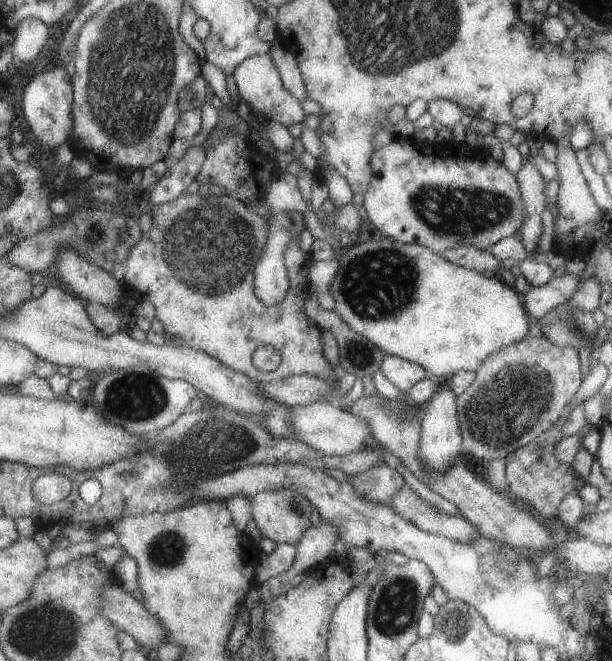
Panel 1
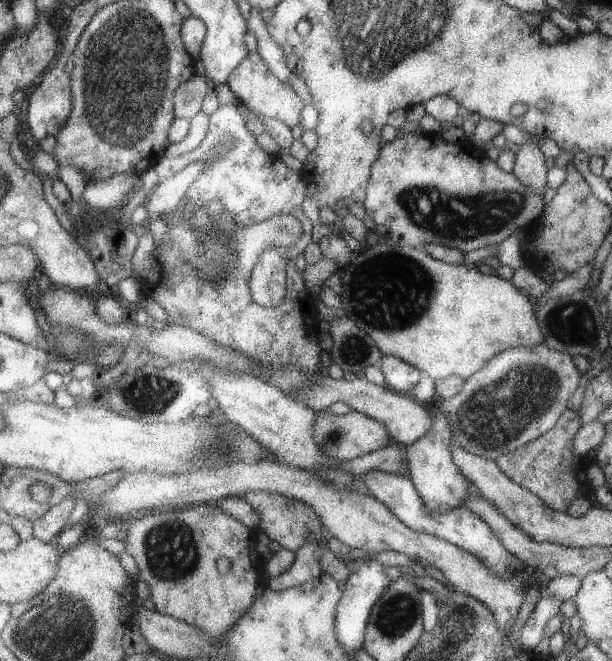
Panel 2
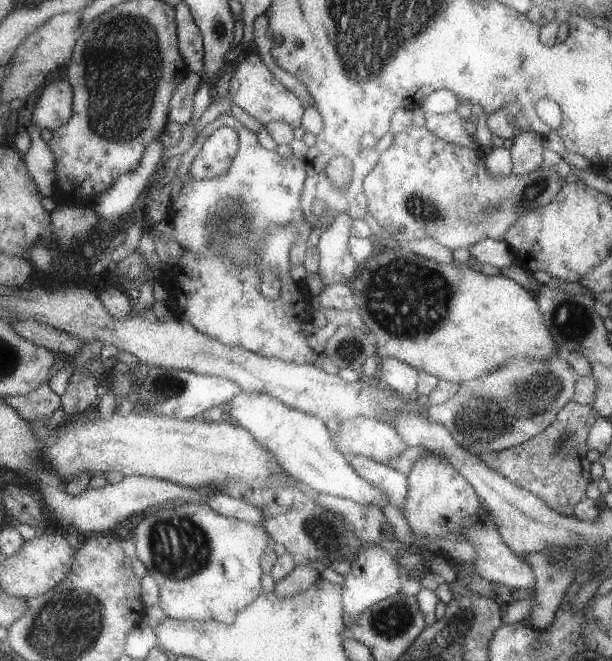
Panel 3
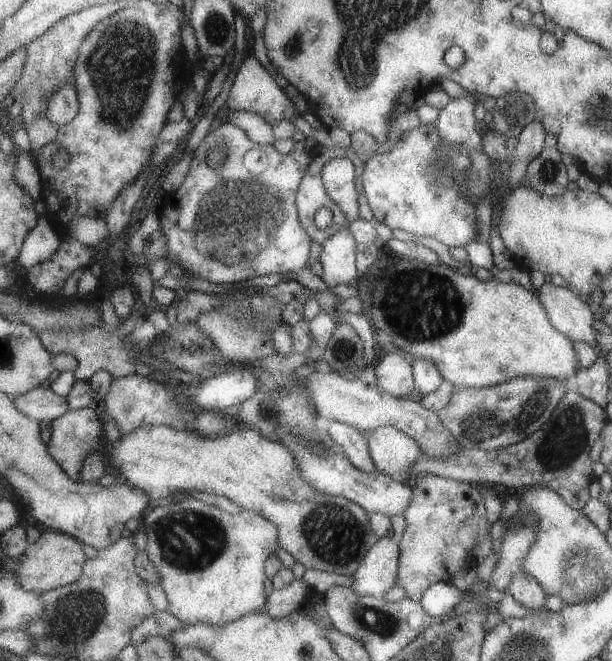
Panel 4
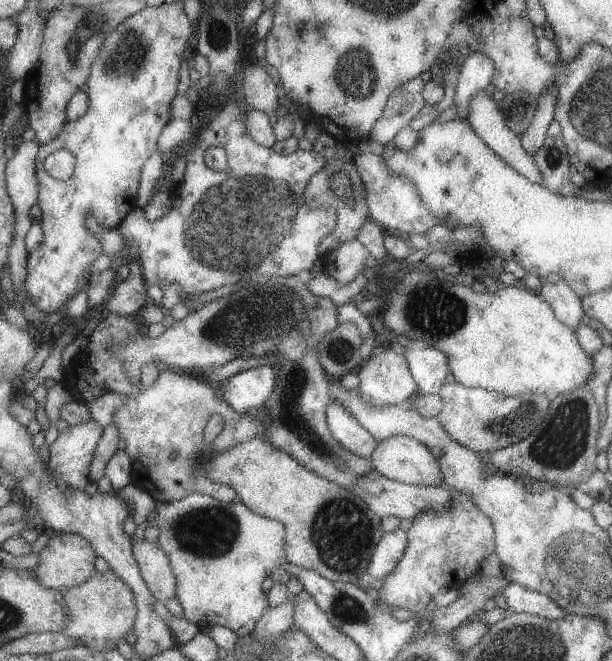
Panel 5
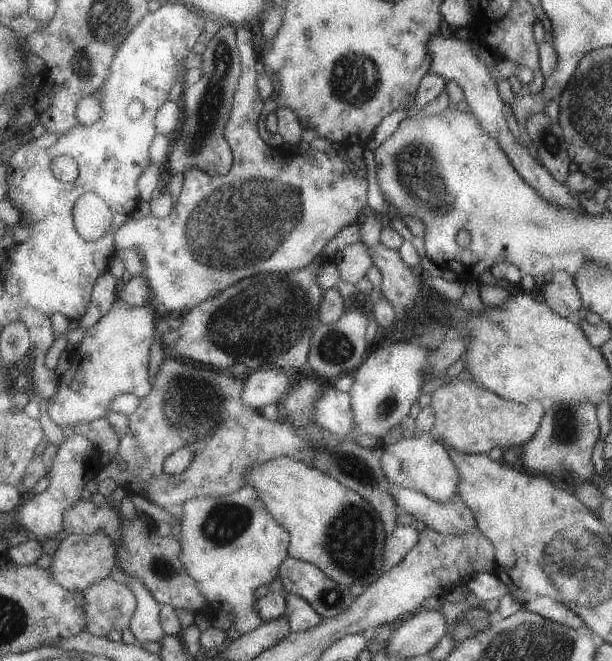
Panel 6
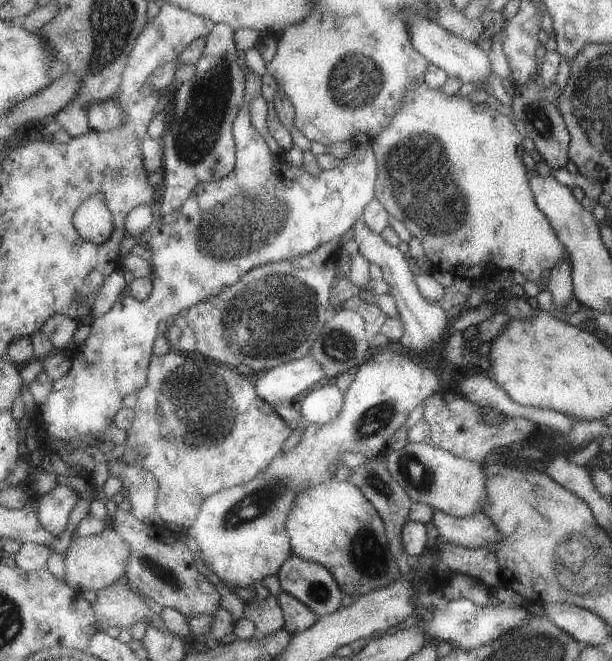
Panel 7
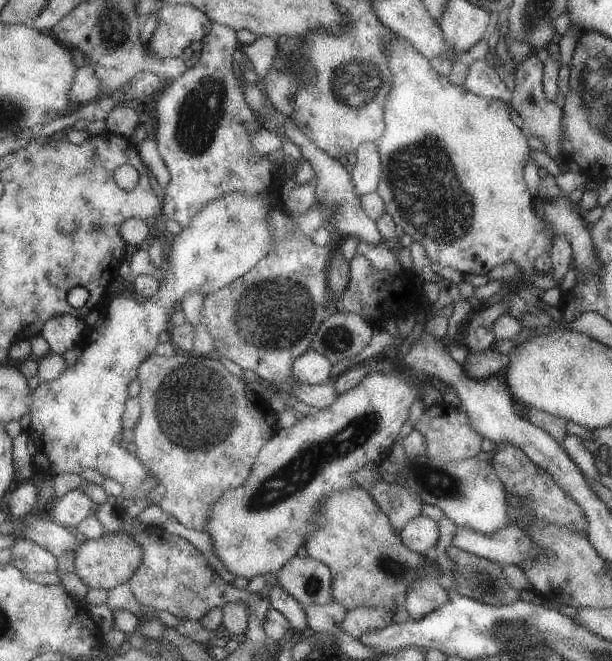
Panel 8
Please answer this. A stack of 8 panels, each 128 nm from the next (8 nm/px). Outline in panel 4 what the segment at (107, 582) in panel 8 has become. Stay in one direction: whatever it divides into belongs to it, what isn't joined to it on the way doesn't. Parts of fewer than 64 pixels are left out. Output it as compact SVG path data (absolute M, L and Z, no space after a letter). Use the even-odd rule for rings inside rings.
M41 529L41 535L38 540L30 546L23 554L23 557L17 559L18 566L15 572L19 584L35 594L55 590L69 583L78 581L83 574L83 566L87 562L87 554L83 550L83 544L79 539L70 534L54 531L53 529Z

